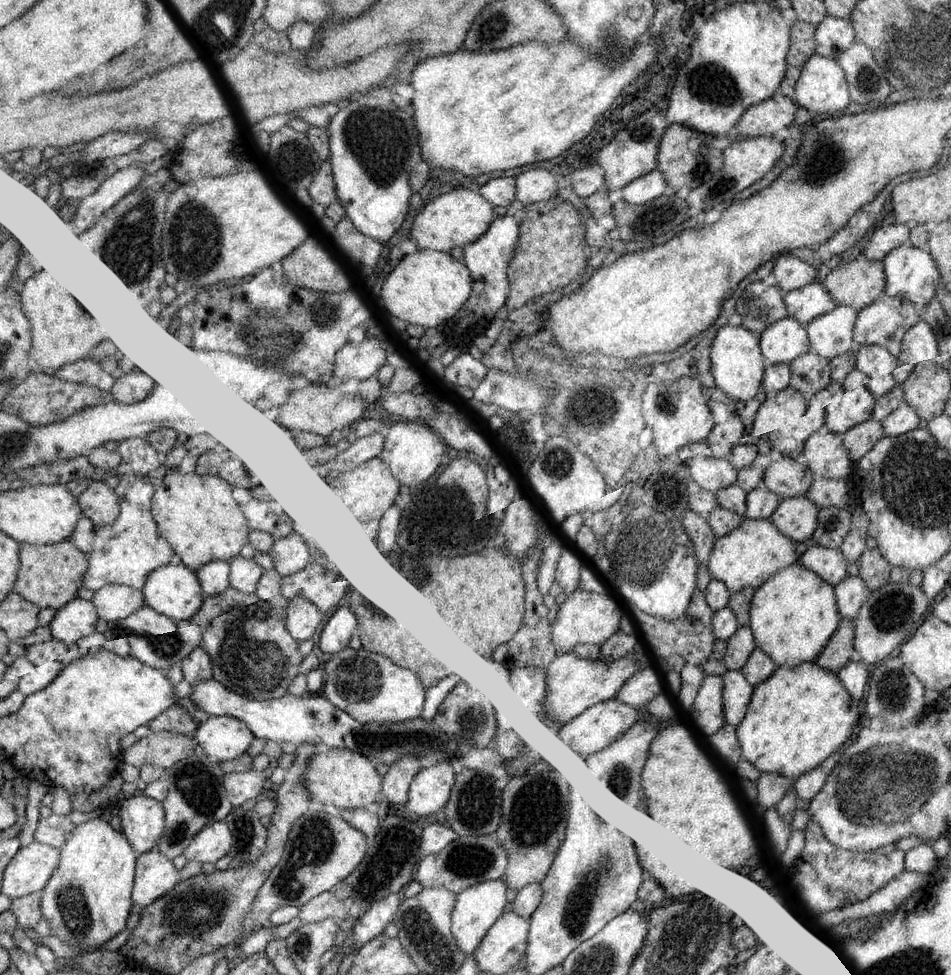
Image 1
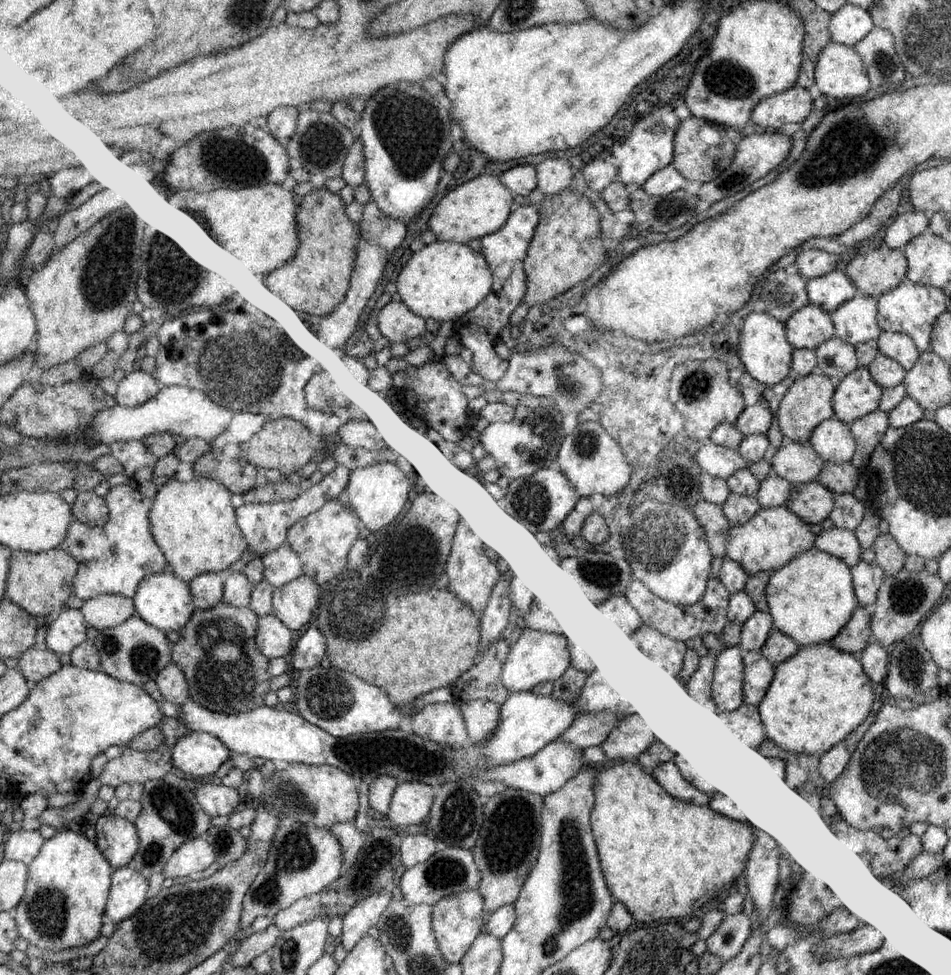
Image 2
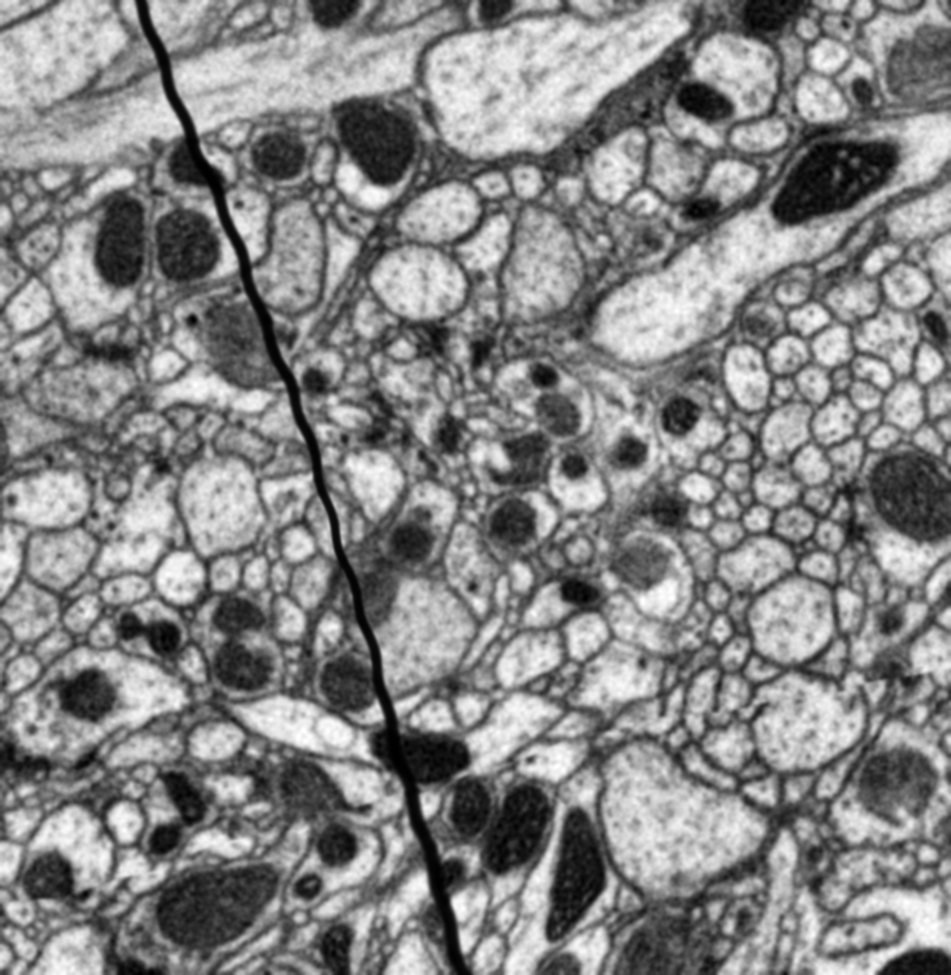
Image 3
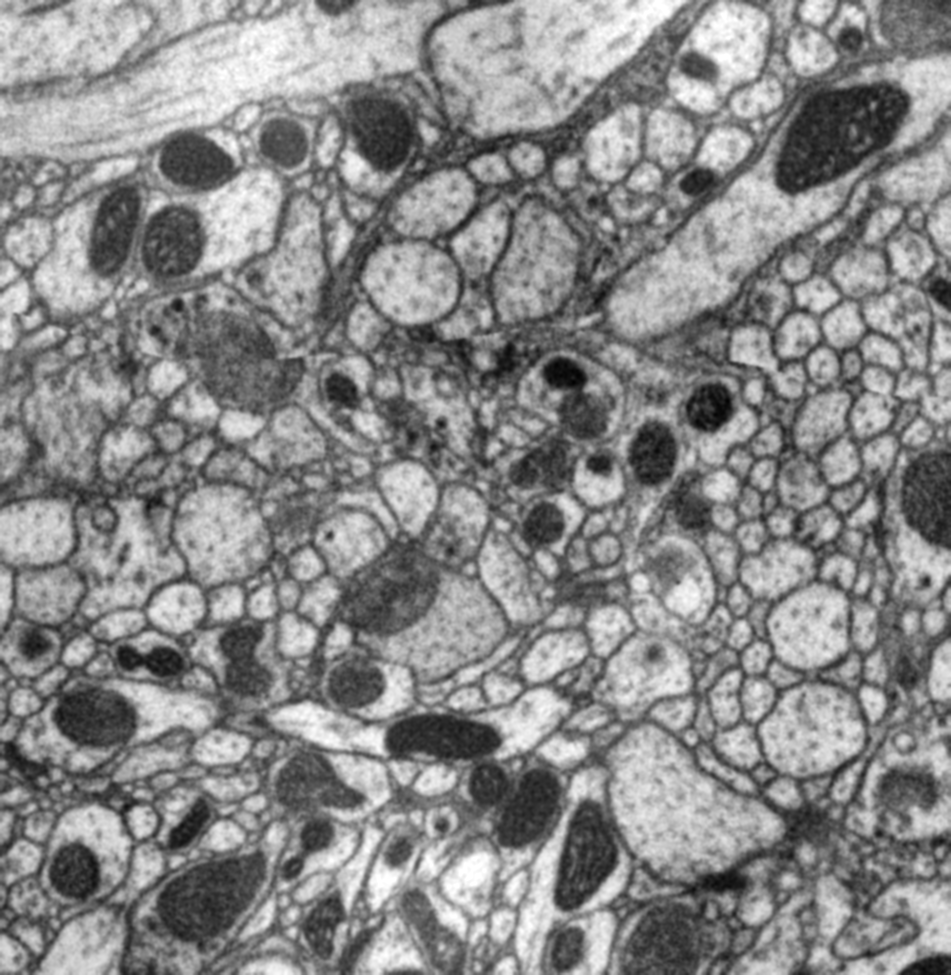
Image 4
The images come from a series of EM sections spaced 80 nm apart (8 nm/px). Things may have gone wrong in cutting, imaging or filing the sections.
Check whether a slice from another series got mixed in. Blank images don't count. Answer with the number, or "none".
none

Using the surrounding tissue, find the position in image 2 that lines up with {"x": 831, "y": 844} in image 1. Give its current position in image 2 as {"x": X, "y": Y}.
{"x": 851, "y": 825}

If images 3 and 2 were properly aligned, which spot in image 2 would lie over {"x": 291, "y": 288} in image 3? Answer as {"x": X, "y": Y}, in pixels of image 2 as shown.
{"x": 318, "y": 292}

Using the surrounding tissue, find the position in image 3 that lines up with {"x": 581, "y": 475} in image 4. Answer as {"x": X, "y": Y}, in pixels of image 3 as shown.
{"x": 556, "y": 474}

